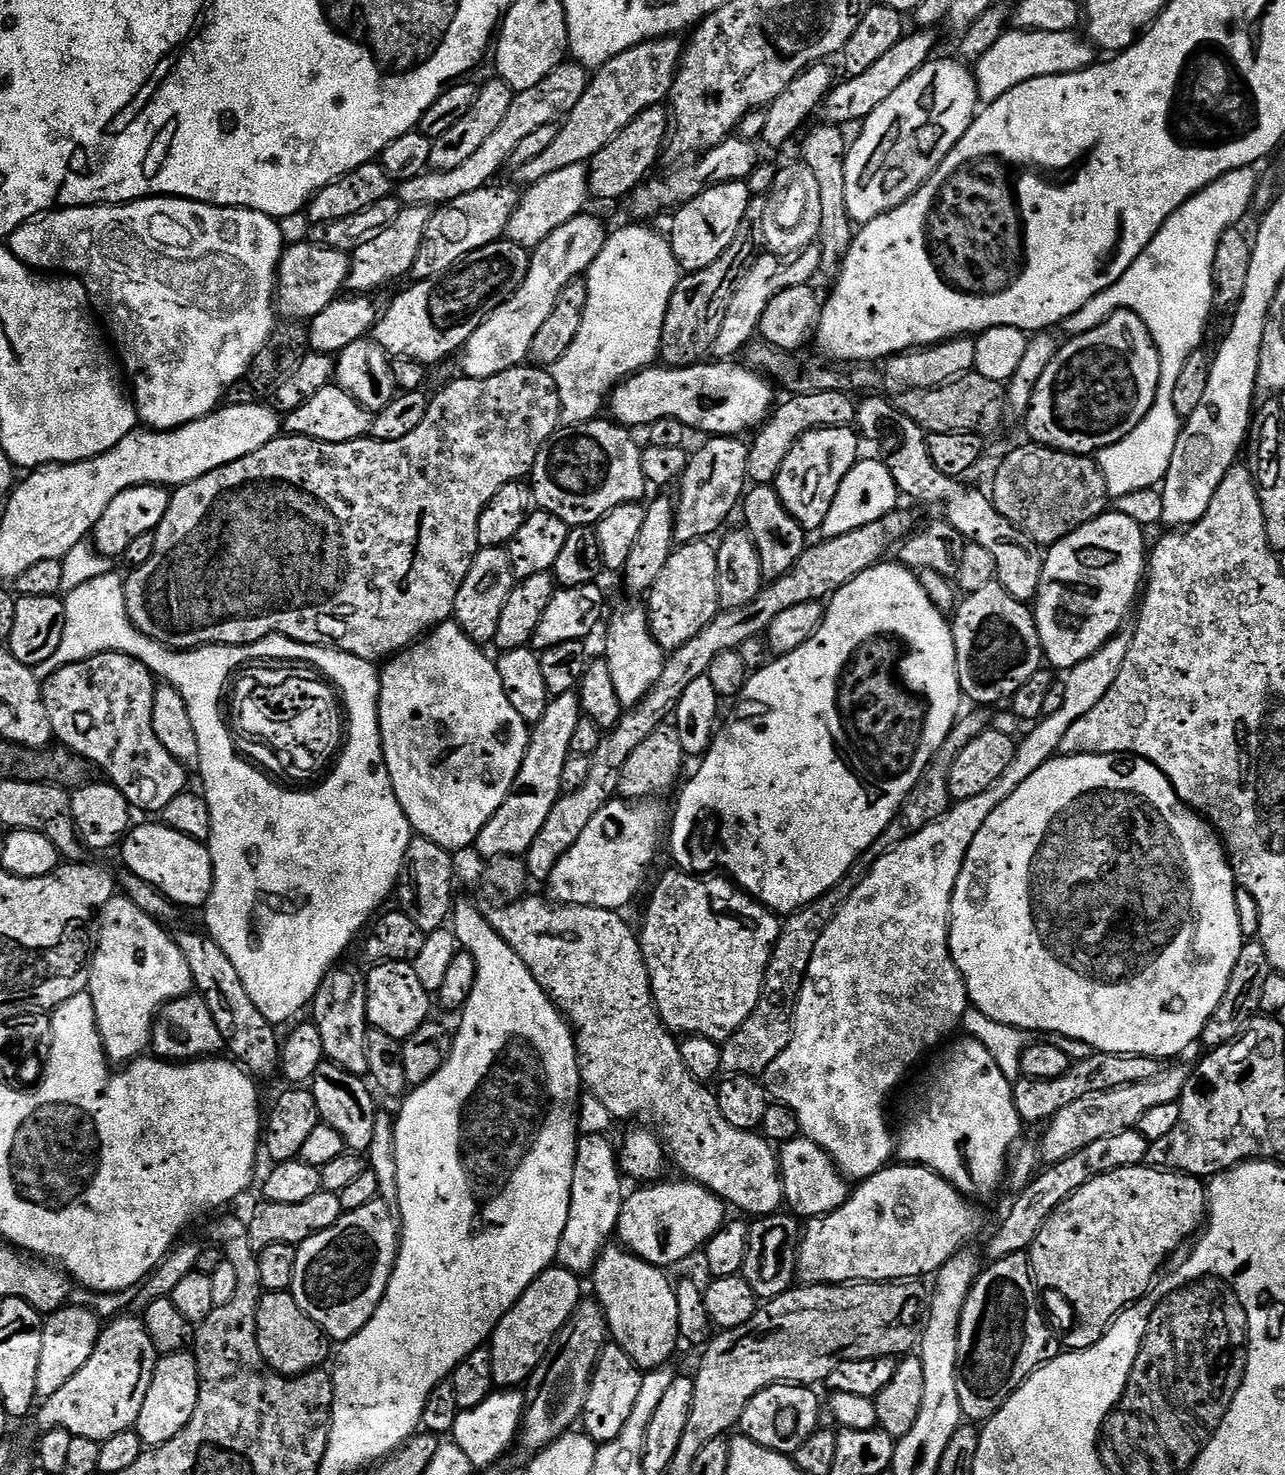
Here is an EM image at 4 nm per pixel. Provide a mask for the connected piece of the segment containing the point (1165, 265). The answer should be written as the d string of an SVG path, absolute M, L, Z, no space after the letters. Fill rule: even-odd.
M1255 167L1230 170L1222 174L1222 178L1218 178L1210 186L1206 186L1200 192L1195 192L1181 208L1174 210L1174 214L1170 214L1170 218L1166 218L1158 234L1148 243L1146 250L1138 254L1130 270L1126 270L1126 274L1122 274L1118 282L1114 282L1109 288L1102 290L1094 298L1090 298L1086 306L1070 314L1070 318L1066 318L1062 325L1063 331L1068 331L1069 337L1081 336L1102 326L1102 322L1106 322L1115 312L1120 312L1125 308L1138 314L1155 335L1156 349L1160 354L1160 385L1158 394L1154 398L1154 406L1150 414L1146 414L1144 421L1134 426L1134 430L1130 430L1126 438L1122 438L1122 442L1109 448L1103 448L1098 454L1098 463L1106 478L1106 490L1109 497L1122 496L1117 504L1115 501L1115 509L1126 514L1128 518L1132 518L1134 522L1138 522L1143 528L1150 528L1150 525L1156 523L1159 525L1164 518L1161 491L1148 488L1154 487L1155 484L1156 487L1163 485L1164 475L1170 470L1170 458L1174 458L1174 446L1180 437L1182 417L1178 414L1178 410L1174 410L1174 385L1178 382L1182 366L1186 366L1186 358L1190 358L1190 354L1197 352L1203 345L1200 343L1204 340L1204 331L1208 328L1208 319L1212 316L1212 308L1214 309L1216 299L1214 254L1218 250L1218 238L1222 238L1226 229L1237 227L1241 223L1239 220L1247 214L1248 207L1253 207L1256 188L1262 182L1262 176L1259 176L1256 171Z

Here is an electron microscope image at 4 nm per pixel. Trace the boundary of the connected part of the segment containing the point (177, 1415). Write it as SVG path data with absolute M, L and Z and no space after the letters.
M191 1351L160 1356L154 1366L154 1378L150 1378L150 1390L142 1401L142 1410L138 1410L134 1430L142 1438L145 1449L151 1450L170 1442L194 1418L194 1406L198 1406L200 1375L198 1362Z

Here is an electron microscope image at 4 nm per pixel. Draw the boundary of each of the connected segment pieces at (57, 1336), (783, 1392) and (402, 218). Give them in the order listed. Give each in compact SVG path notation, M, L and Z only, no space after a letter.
M65 1306L51 1313L45 1319L42 1334L42 1354L38 1357L37 1397L47 1398L58 1394L82 1366L86 1366L90 1354L94 1354L94 1346L102 1331L102 1320L89 1308Z
M775 1384L762 1389L742 1410L738 1425L739 1435L749 1436L755 1444L769 1448L771 1452L795 1454L798 1446L806 1442L820 1428L822 1400L815 1396L813 1389L798 1384Z
M422 206L401 207L398 218L394 218L390 226L354 249L350 253L352 265L348 271L347 291L352 294L372 294L383 289L380 288L383 284L388 284L399 276L407 277L414 266L414 258L418 258L418 250L422 246L422 238L426 234L426 228L430 226L433 213L433 209Z

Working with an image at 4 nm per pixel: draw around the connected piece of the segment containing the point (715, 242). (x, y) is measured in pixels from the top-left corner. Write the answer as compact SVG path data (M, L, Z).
M747 183L719 184L707 188L702 195L683 205L675 213L676 221L672 224L670 243L676 261L685 273L697 272L722 258L722 254L736 241L738 226L742 226L742 218L752 201Z

